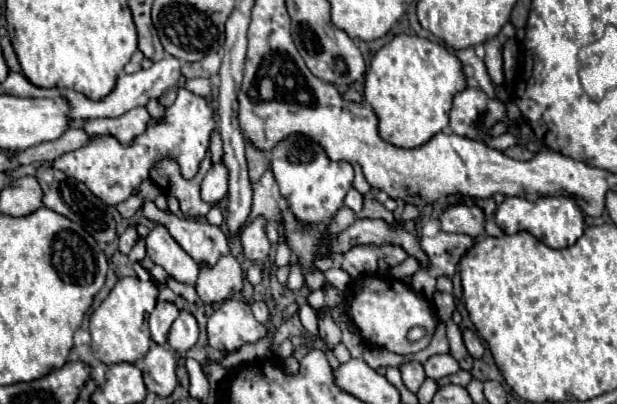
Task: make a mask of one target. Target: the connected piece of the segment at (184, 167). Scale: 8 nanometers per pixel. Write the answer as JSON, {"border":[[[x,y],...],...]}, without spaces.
{"border":[[[178,89],[178,97],[168,107],[166,115],[160,119],[152,119],[152,125],[146,129],[146,133],[136,137],[130,147],[122,147],[112,135],[96,135],[82,149],[56,159],[54,167],[64,171],[68,177],[82,181],[106,205],[118,205],[130,197],[132,189],[140,185],[138,181],[148,179],[150,167],[164,155],[172,155],[180,165],[182,177],[192,179],[198,173],[198,165],[210,145],[210,133],[214,127],[216,119],[206,101],[190,93],[188,89]]]}

